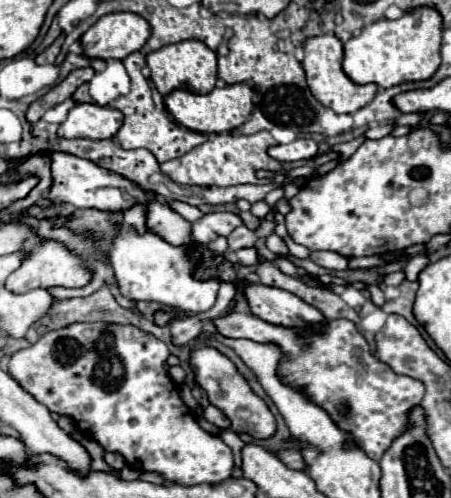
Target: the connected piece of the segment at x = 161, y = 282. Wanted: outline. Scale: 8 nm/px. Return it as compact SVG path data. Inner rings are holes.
M117 230L109 250L109 260L119 282L119 292L129 300L159 302L163 306L179 308L179 312L191 312L191 314L211 310L215 304L219 282L195 280L193 258L187 256L187 250L183 246L171 246L153 232L139 236L133 230L129 232Z

